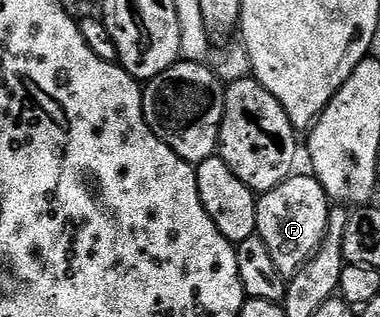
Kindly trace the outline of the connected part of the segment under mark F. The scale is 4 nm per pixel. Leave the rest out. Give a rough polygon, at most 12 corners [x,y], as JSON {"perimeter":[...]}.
{"perimeter":[[288,176],[257,201],[256,235],[281,276],[327,234],[329,195]]}

